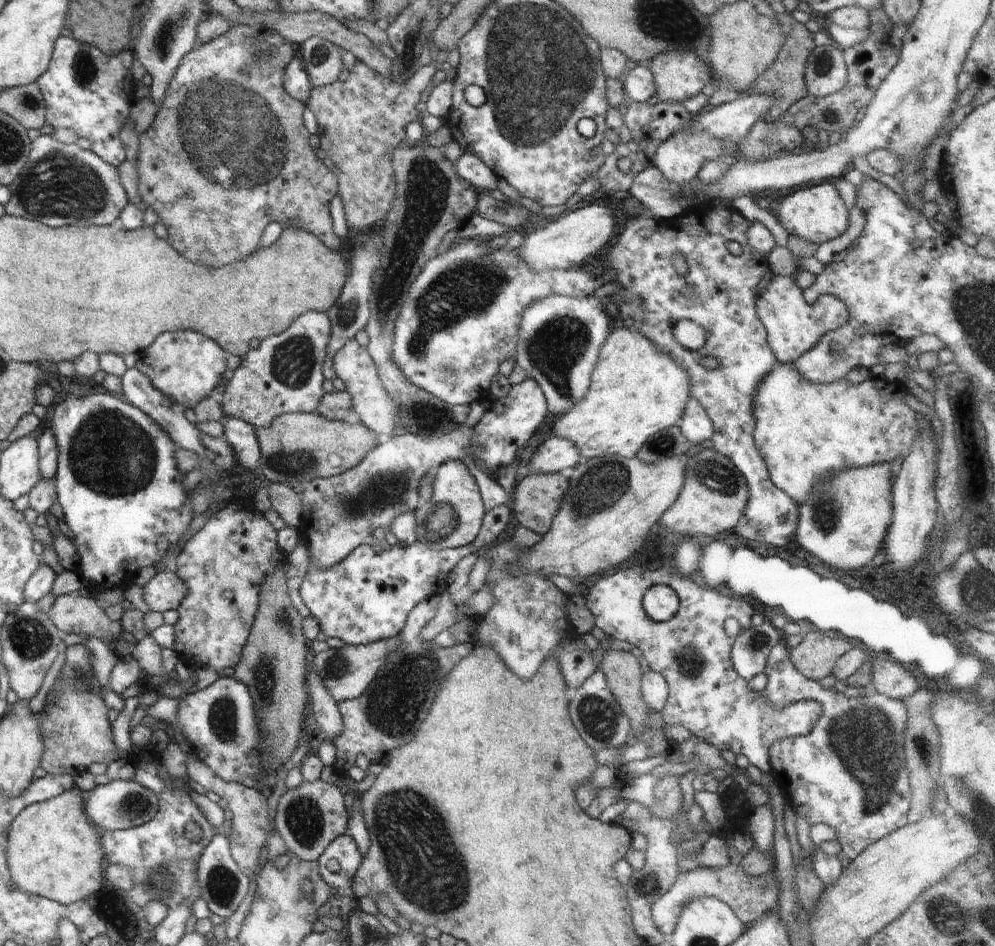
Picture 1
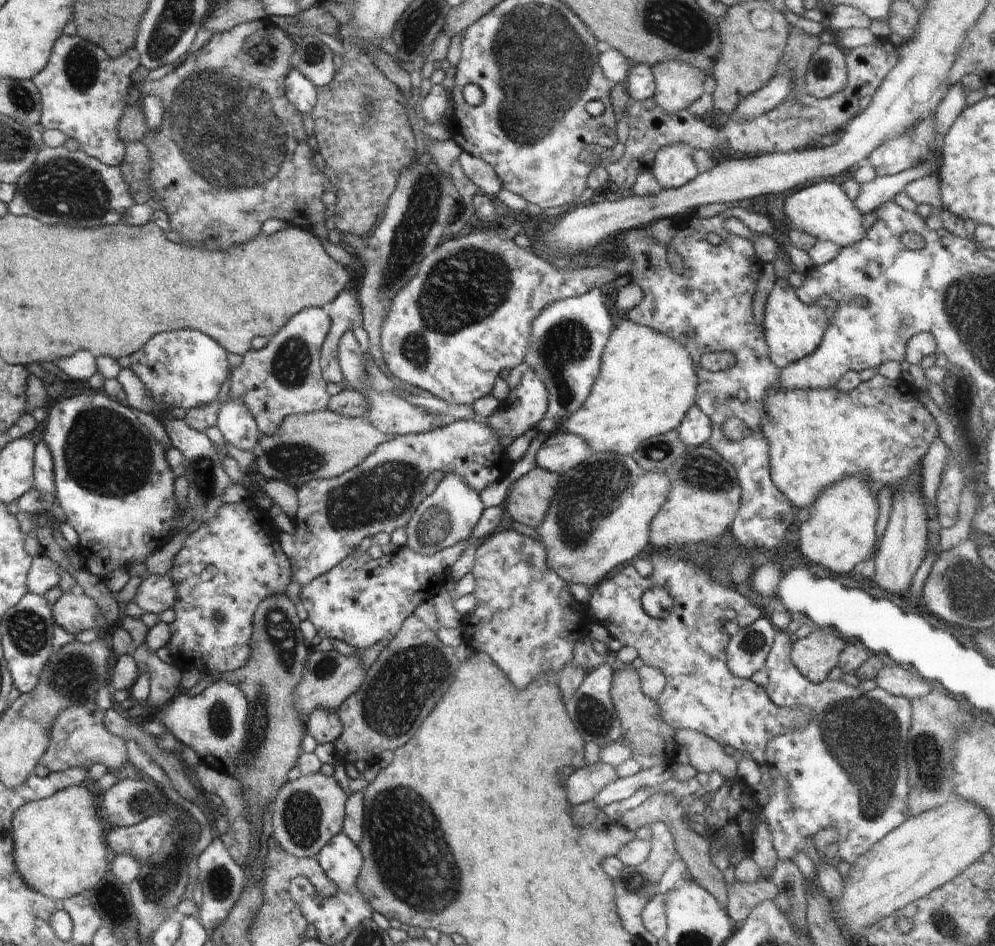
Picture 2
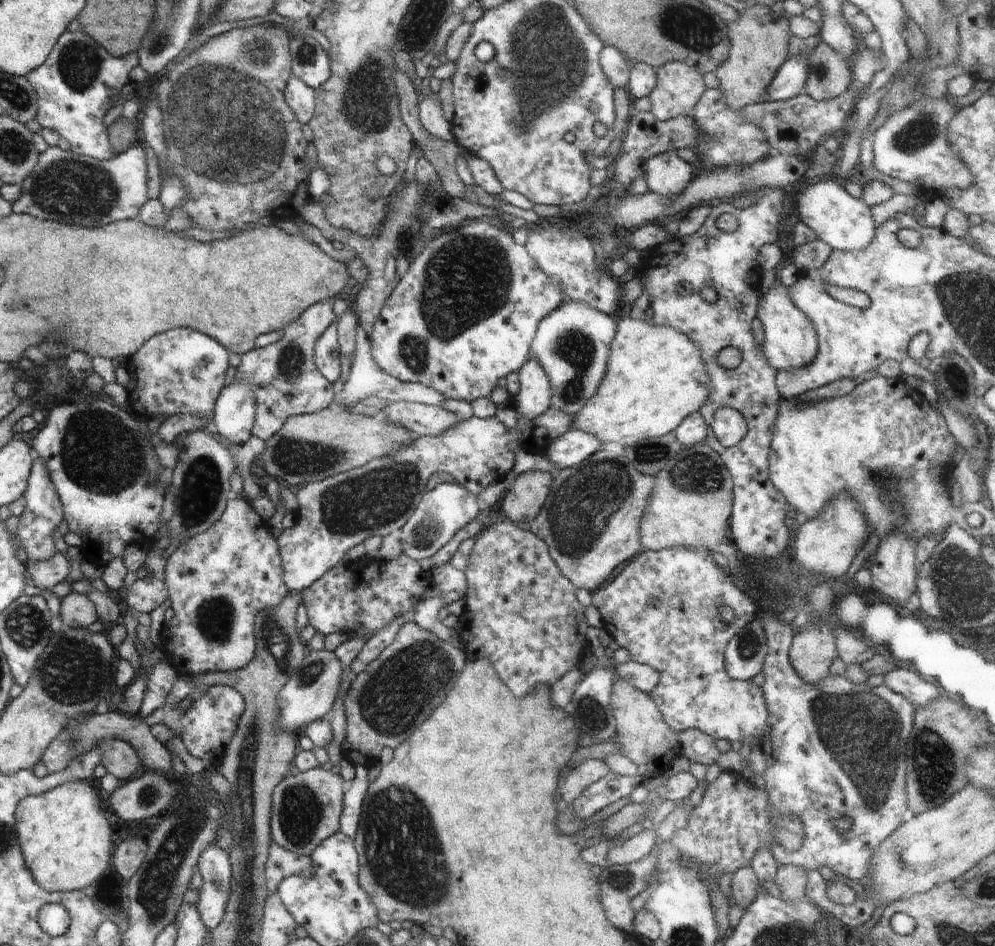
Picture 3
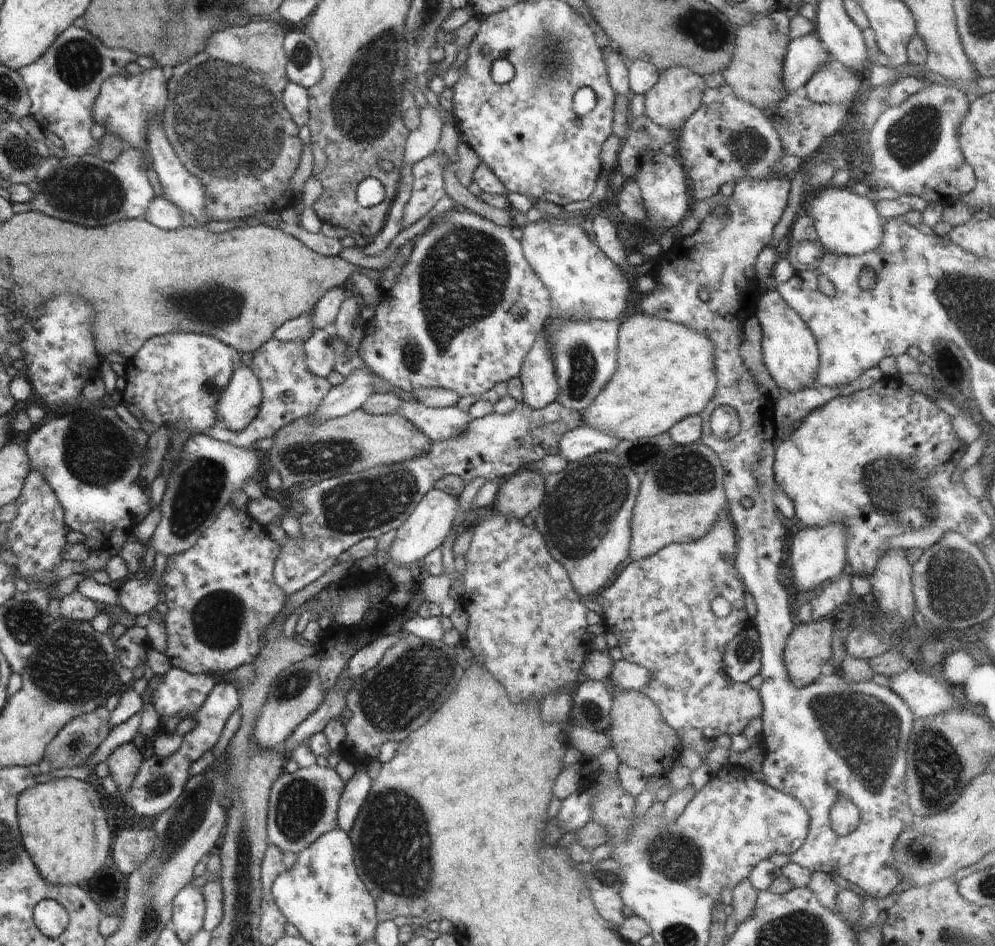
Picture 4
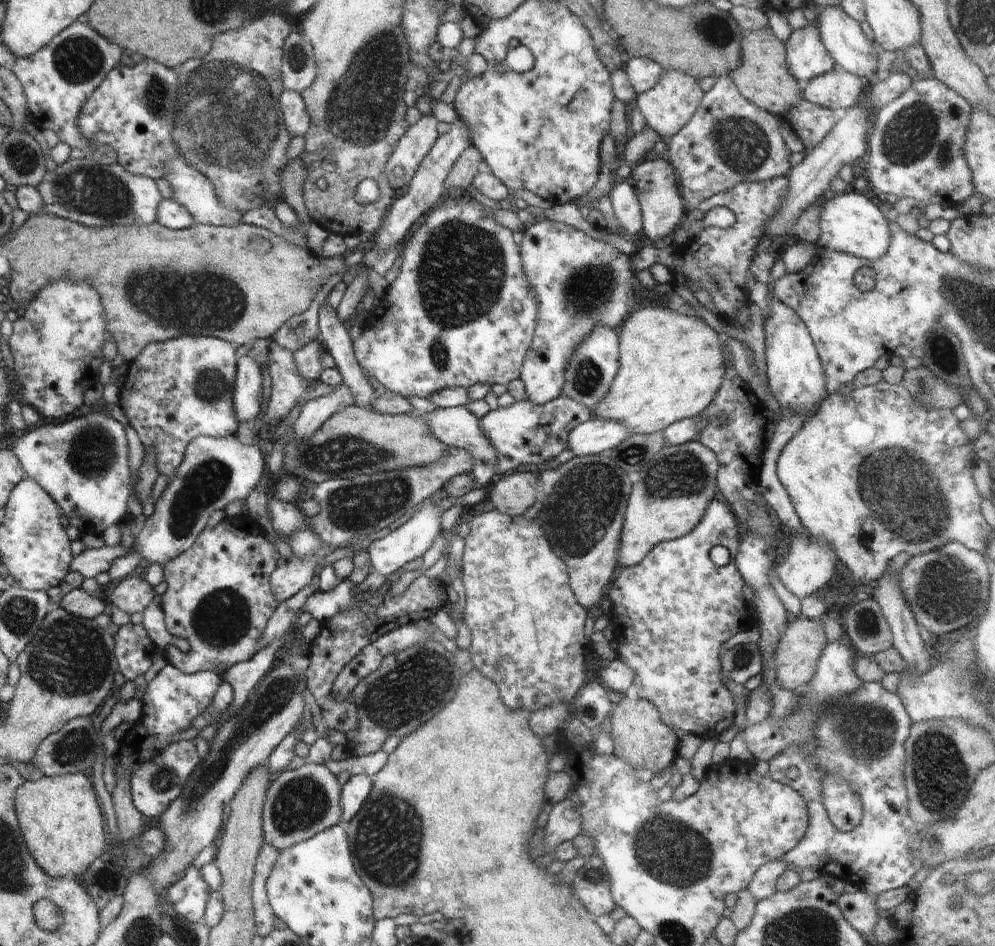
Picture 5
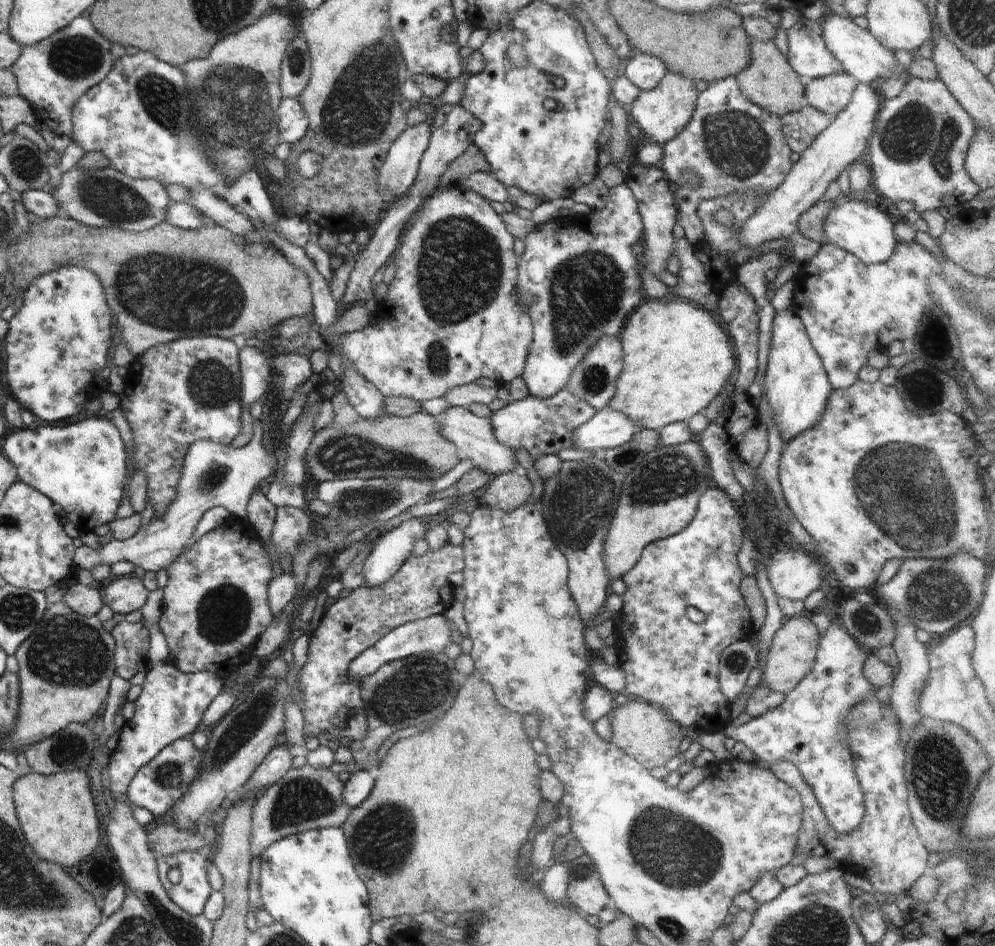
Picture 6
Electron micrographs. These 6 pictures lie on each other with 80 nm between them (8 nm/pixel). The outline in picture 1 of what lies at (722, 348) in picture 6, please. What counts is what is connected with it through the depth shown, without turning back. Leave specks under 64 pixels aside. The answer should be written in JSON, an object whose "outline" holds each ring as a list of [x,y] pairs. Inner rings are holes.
{"outline":[[[622,327],[609,332],[598,351],[587,393],[554,422],[553,435],[571,440],[582,457],[620,454],[631,459],[655,432],[678,425],[688,397],[691,396],[687,372],[670,355],[662,352],[640,331]]]}

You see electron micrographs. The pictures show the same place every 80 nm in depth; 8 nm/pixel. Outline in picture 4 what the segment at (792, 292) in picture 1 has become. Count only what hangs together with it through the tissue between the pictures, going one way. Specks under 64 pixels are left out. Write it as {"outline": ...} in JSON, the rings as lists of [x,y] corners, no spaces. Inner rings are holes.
{"outline":[[[775,287],[761,293],[754,315],[762,328],[763,364],[778,388],[793,393],[814,386],[819,350],[812,331],[802,317],[790,308]]]}

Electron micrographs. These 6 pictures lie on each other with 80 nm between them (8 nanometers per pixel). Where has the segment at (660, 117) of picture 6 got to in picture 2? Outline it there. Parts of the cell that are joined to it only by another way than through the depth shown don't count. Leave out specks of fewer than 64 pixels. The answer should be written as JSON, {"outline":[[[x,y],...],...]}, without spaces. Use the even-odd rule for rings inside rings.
{"outline":[[[669,60],[651,67],[655,76],[655,98],[664,111],[681,111],[704,94],[703,82],[708,72],[684,61]]]}

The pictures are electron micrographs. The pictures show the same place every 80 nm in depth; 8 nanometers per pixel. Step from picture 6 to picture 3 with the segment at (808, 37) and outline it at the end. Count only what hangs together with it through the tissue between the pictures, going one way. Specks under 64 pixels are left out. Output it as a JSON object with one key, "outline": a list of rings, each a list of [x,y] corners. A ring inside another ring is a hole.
{"outline":[[[811,54],[794,58],[788,56],[768,85],[766,101],[785,101],[800,94],[808,76],[810,57]]]}

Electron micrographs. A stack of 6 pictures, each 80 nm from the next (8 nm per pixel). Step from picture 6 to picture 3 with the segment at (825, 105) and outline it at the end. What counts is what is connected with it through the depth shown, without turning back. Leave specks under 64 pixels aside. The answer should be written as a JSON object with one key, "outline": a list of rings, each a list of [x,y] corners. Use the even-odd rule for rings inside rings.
{"outline":[[[820,41],[811,52],[804,93],[819,101],[844,94],[851,81],[850,62],[825,42]]]}

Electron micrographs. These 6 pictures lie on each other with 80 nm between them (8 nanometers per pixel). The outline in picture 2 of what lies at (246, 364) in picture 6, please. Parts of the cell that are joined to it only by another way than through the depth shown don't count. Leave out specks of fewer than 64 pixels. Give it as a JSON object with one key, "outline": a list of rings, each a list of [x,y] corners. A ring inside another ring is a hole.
{"outline":[[[227,400],[220,405],[216,426],[224,440],[237,449],[252,452],[259,442],[256,420],[241,400]]]}

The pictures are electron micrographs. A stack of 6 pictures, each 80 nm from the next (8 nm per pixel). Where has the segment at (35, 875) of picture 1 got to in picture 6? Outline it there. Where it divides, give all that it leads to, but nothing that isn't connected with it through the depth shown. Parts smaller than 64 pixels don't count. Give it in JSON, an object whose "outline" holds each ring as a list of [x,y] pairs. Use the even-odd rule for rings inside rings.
{"outline":[[[82,769],[50,776],[34,773],[18,777],[18,788],[14,788],[14,800],[18,800],[17,815],[22,816],[21,827],[26,828],[30,844],[42,852],[42,860],[72,868],[86,860],[98,846],[98,818],[88,786],[90,780]]]}

